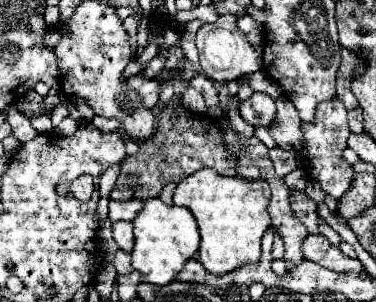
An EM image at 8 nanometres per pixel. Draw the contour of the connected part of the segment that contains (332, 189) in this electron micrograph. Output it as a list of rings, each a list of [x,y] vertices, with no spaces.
[[[331,98],[327,102],[321,102],[315,108],[315,120],[313,122],[301,122],[303,142],[301,142],[301,154],[309,166],[308,174],[311,180],[319,182],[325,194],[341,200],[341,196],[351,188],[353,184],[353,168],[345,162],[343,150],[347,148],[347,138],[351,134],[347,124],[347,110],[339,102],[339,98]]]

